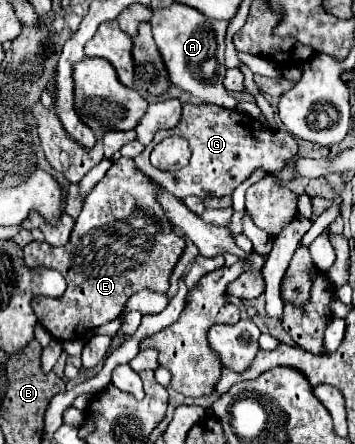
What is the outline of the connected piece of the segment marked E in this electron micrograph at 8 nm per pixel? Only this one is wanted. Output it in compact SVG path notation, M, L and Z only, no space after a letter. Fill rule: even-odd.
M118 158L86 196L66 250L48 242L30 242L24 246L26 266L58 270L68 284L62 298L34 298L32 302L38 322L54 338L64 342L82 340L86 330L116 320L132 294L144 288L152 292L166 292L170 288L170 274L186 242L174 234L156 198L158 184L146 178L130 158Z

